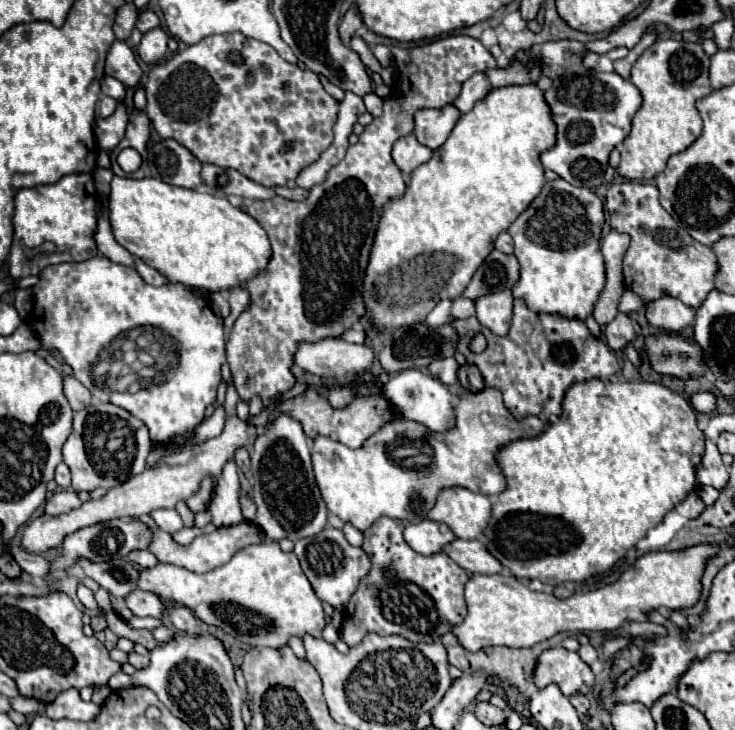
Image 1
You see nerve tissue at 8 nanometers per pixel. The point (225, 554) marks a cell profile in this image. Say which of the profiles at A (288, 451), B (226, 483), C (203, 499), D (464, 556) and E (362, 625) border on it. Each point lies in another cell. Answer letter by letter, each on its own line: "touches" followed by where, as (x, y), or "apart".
A: touches (261, 529)
B: touches (228, 525)
C: apart
D: apart
E: apart

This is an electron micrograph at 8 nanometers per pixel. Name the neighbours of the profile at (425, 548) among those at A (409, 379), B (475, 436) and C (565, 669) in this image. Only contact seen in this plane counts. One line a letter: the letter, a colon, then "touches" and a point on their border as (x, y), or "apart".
A: apart
B: touches (416, 522)
C: apart

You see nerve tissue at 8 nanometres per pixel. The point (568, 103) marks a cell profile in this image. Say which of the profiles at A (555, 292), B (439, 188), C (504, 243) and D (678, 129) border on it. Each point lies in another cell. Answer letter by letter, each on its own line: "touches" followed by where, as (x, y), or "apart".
A: touches (576, 185)
B: touches (555, 130)
C: apart
D: touches (636, 110)

